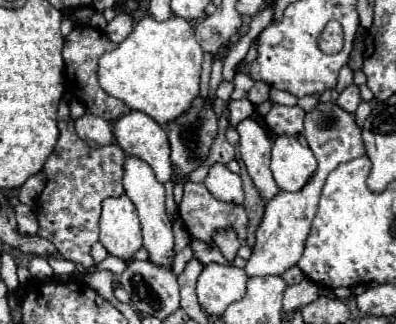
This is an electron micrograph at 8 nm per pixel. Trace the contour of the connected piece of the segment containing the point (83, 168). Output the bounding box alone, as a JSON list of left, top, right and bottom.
[36,97,124,267]

